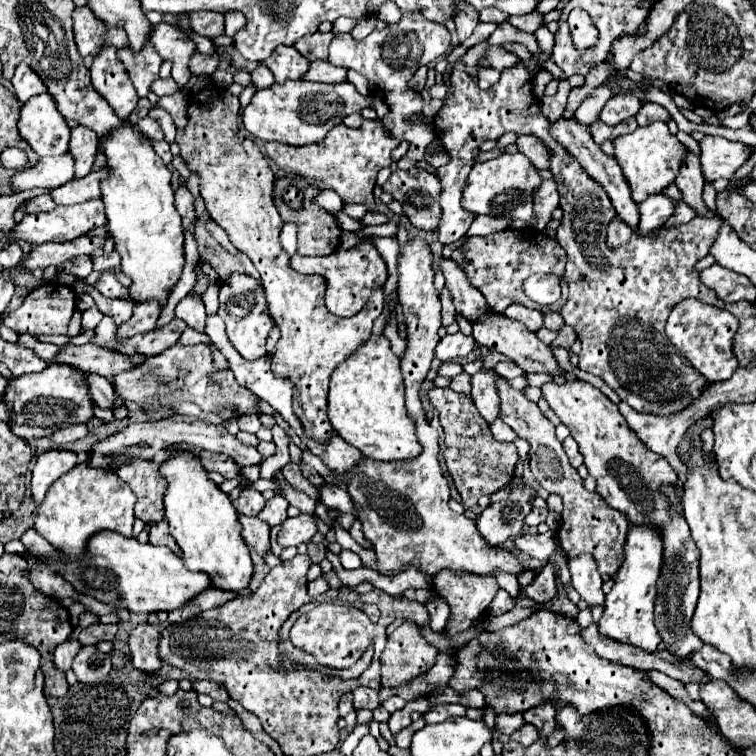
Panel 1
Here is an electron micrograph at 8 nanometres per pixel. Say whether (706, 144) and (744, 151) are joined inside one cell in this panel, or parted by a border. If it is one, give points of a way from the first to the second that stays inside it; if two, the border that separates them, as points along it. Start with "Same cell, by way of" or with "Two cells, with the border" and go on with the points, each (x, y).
Same cell, by way of (725, 148)

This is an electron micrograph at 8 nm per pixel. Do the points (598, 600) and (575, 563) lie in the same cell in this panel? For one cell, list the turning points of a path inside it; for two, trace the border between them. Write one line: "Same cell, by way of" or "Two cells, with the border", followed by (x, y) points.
Same cell, by way of (584, 578)

